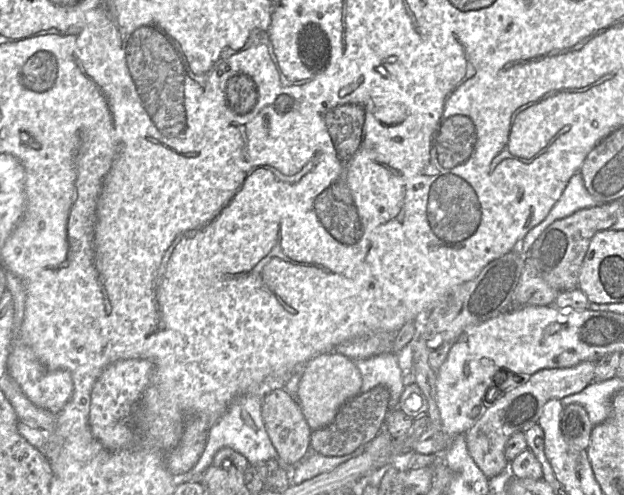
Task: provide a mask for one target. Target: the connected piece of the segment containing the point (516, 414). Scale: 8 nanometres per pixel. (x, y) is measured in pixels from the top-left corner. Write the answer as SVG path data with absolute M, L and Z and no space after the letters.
M583 361L568 368L540 370L532 374L526 383L506 392L488 407L472 428L464 434L470 456L488 479L497 476L509 466L505 457L505 446L510 436L518 431L526 431L537 423L547 401L561 400L568 395L579 393L593 383L596 361Z

